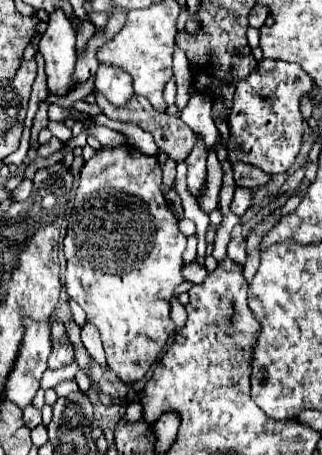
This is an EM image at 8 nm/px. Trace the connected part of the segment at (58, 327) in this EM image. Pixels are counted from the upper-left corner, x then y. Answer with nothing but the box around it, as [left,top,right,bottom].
[49,320,73,368]

